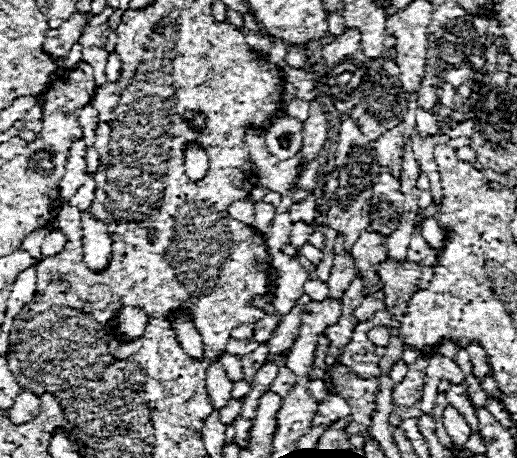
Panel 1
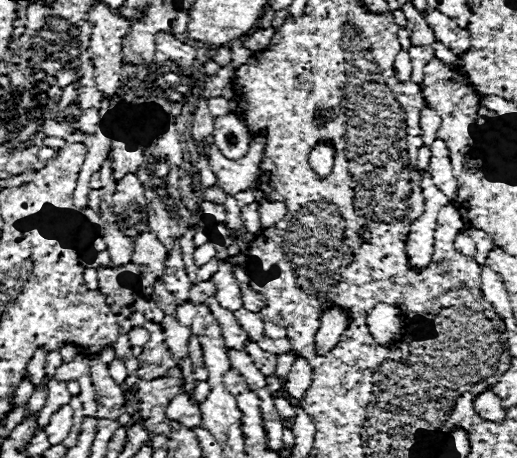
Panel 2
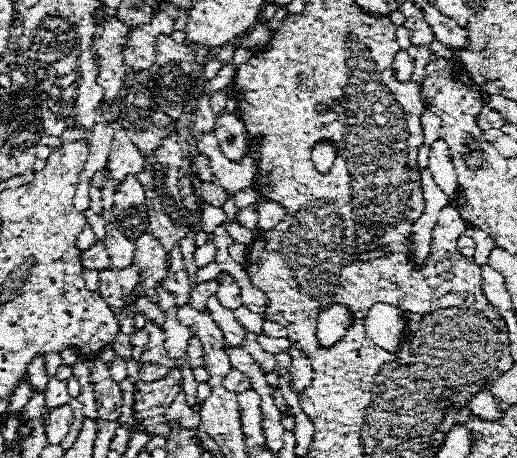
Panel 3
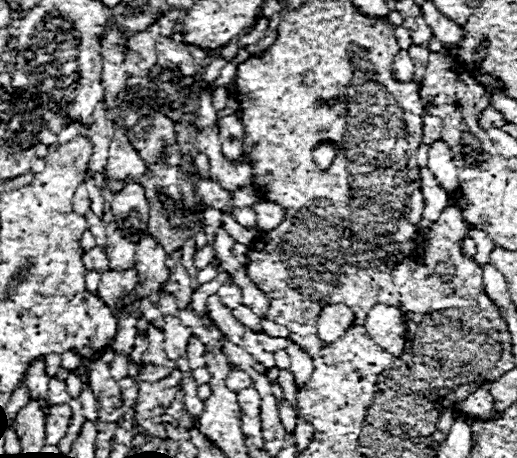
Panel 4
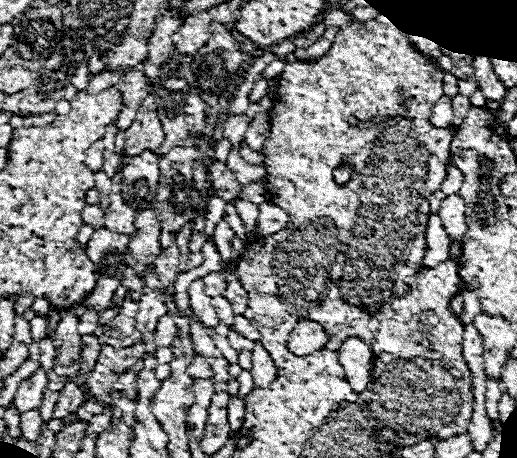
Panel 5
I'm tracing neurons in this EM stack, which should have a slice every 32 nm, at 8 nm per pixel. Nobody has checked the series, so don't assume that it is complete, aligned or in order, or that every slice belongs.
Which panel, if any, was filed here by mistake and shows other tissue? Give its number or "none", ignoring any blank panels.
none

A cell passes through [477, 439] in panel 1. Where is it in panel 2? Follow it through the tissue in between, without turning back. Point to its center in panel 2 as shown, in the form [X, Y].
[36, 447]

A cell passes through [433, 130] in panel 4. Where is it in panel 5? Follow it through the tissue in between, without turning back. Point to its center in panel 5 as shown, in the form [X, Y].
[453, 177]

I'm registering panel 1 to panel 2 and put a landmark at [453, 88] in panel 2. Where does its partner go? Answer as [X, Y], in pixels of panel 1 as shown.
[63, 88]

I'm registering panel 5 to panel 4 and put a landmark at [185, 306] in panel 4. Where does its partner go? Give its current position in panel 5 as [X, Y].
[167, 283]

